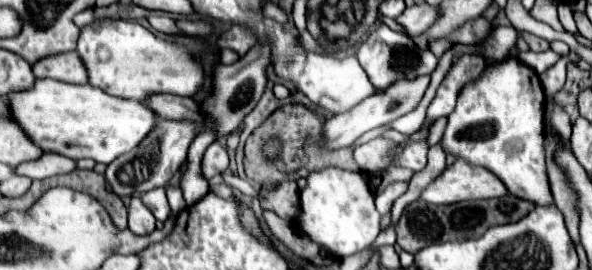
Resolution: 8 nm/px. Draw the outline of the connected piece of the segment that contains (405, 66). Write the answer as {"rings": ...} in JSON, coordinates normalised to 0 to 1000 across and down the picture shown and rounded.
{"rings":[[[645,93],[632,122],[625,122],[625,137],[608,159],[601,211],[611,241],[611,256],[622,270],[628,315],[642,337],[655,330],[662,307],[679,300],[679,293],[703,293],[709,278],[726,278],[740,233],[740,211],[733,211],[730,189],[709,181],[703,159],[696,159],[696,137],[669,122],[652,93]]]}

